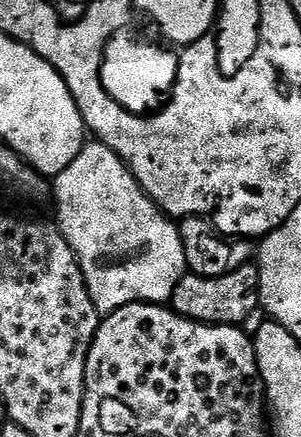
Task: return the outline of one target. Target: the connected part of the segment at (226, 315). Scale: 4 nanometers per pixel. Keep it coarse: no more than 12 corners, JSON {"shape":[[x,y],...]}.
{"shape":[[259,266],[188,272],[169,305],[203,325],[242,326],[260,308]]}

